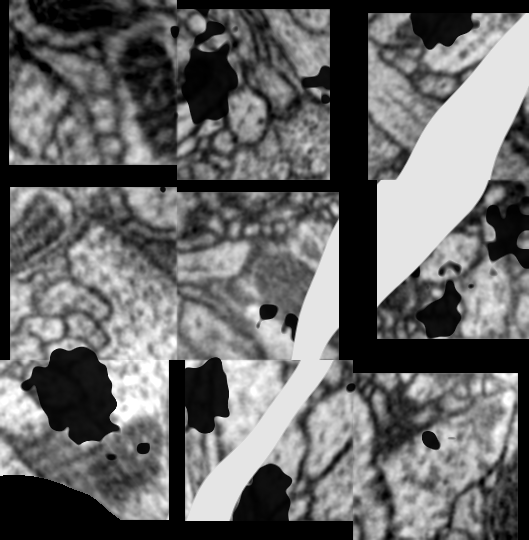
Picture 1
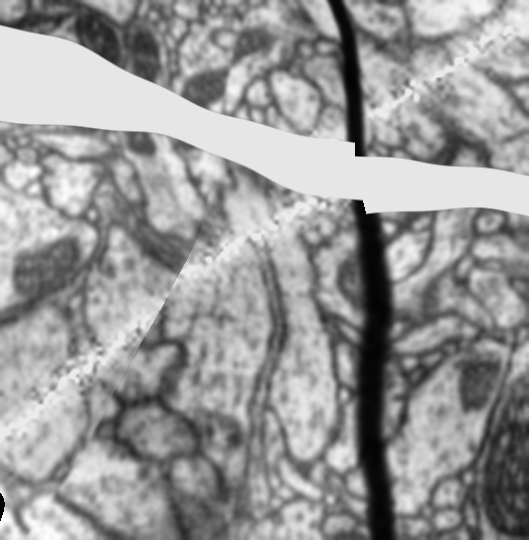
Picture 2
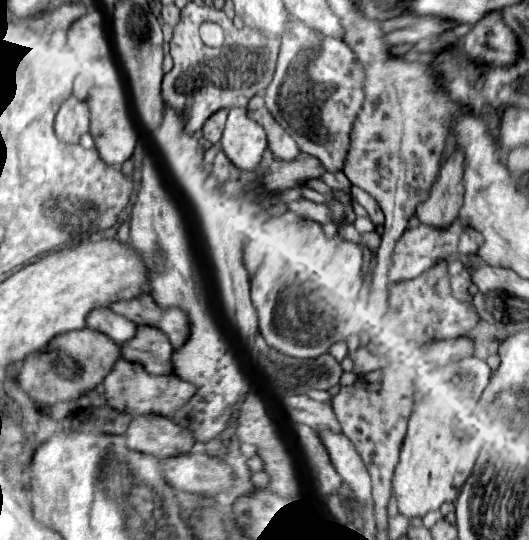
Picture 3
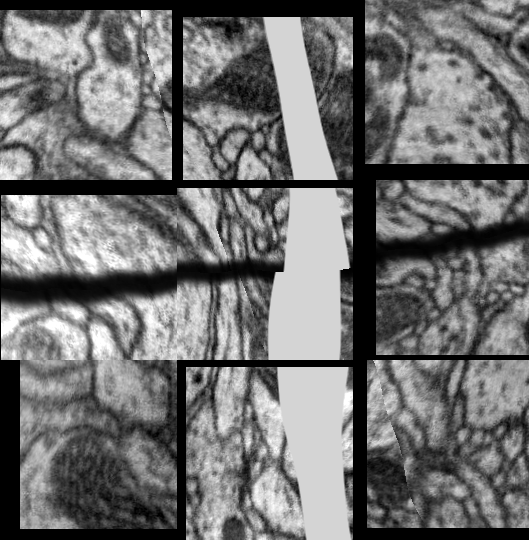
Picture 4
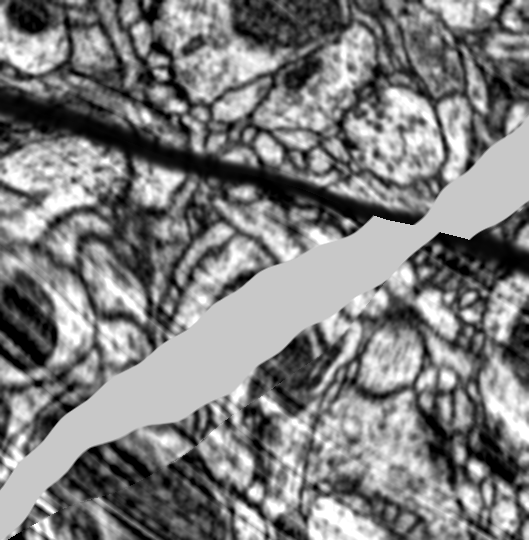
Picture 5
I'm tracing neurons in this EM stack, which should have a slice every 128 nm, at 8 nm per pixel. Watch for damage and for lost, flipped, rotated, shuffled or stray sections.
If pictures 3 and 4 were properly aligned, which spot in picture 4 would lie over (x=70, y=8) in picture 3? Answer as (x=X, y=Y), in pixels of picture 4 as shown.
(x=3, y=81)

